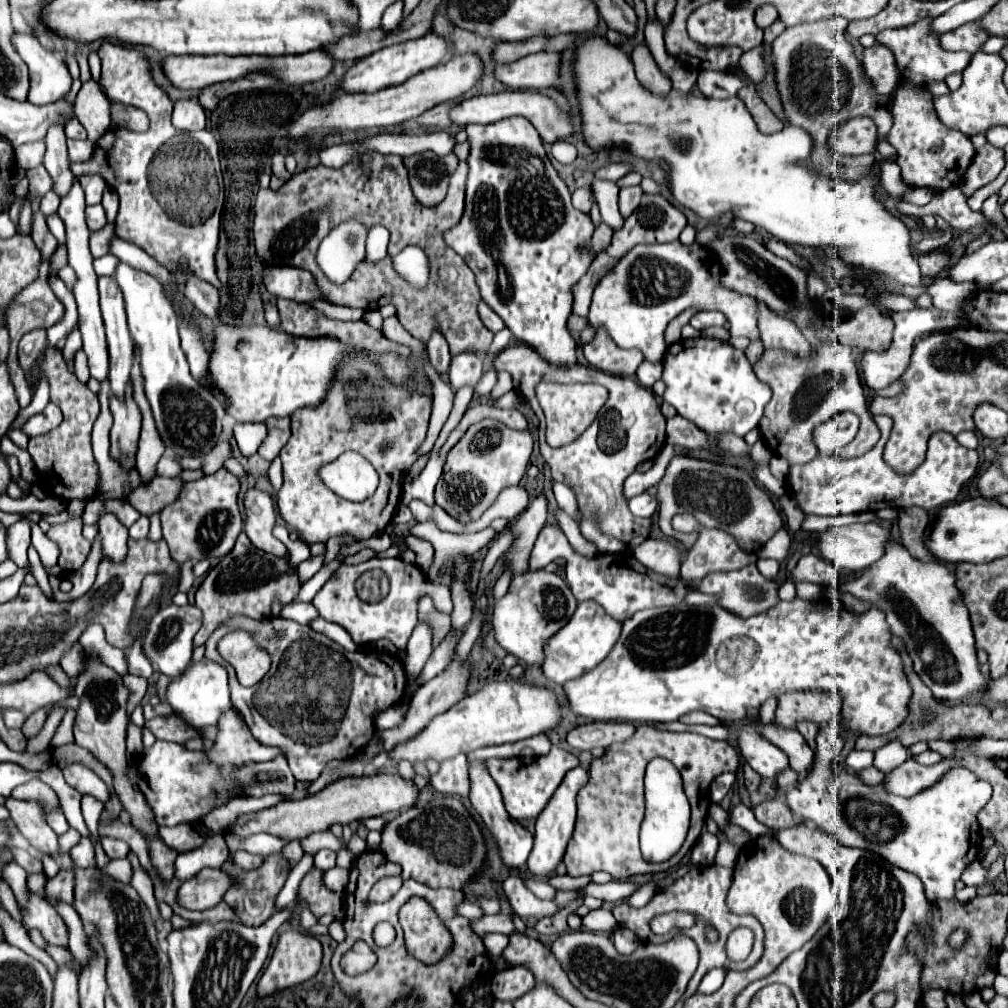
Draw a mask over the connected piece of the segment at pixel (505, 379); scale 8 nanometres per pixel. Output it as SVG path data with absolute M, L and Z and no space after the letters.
M500 371L498 373L498 381L496 381L496 387L492 389L492 393L490 393L490 399L492 399L492 403L496 403L504 393L508 393L512 389L512 377L508 375L508 373L504 373L504 371Z

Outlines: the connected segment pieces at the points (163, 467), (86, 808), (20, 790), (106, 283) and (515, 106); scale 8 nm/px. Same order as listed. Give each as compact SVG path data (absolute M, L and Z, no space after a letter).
M164 455L156 465L156 475L162 475L162 477L176 477L180 471L182 471L180 463L174 455Z
M82 797L82 815L84 815L84 821L88 825L88 831L90 831L90 841L96 845L96 841L100 841L100 835L98 835L98 819L100 819L100 813L102 813L104 805L94 799L94 797Z
M28 781L26 785L20 785L14 789L12 797L16 799L36 799L36 801L42 801L44 803L44 813L48 813L50 809L54 809L58 805L58 797L54 795L54 791L50 787L46 787L44 783L40 781Z
M98 277L100 289L100 307L106 325L106 339L108 339L108 355L110 355L110 373L108 381L112 393L116 397L124 395L124 385L130 381L130 369L134 361L134 345L126 327L126 313L124 313L124 299L114 283L114 277Z
M502 91L502 93L496 93L496 95L478 95L478 97L464 99L462 103L458 103L452 109L452 121L458 123L458 125L466 125L466 123L496 123L500 119L514 117L514 115L526 117L536 127L536 131L540 133L544 143L554 143L554 141L560 141L560 139L568 139L574 133L572 117L566 115L558 107L558 103L554 99L550 99L548 95L536 93L536 91Z

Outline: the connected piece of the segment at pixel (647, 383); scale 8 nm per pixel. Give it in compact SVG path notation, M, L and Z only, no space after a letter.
M642 361L642 365L636 371L636 377L638 377L638 381L640 381L642 387L648 387L650 389L660 379L660 373L662 373L662 365L660 363Z

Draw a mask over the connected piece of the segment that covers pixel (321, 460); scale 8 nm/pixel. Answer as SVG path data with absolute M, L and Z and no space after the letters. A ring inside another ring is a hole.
M364 357L360 361L348 361L348 365L340 369L340 381L332 385L332 393L328 395L328 401L324 401L320 409L300 409L290 417L292 437L280 453L284 485L278 491L276 507L282 519L300 533L304 543L326 543L340 533L350 533L366 541L384 531L398 509L402 479L418 459L416 449L426 437L432 401L410 389L398 393L398 389L392 389L392 385L376 373L376 365L364 361ZM384 445L388 445L388 449L384 449ZM344 451L358 451L380 475L376 493L366 501L354 503L342 499L324 489L316 477L320 465L334 461Z

